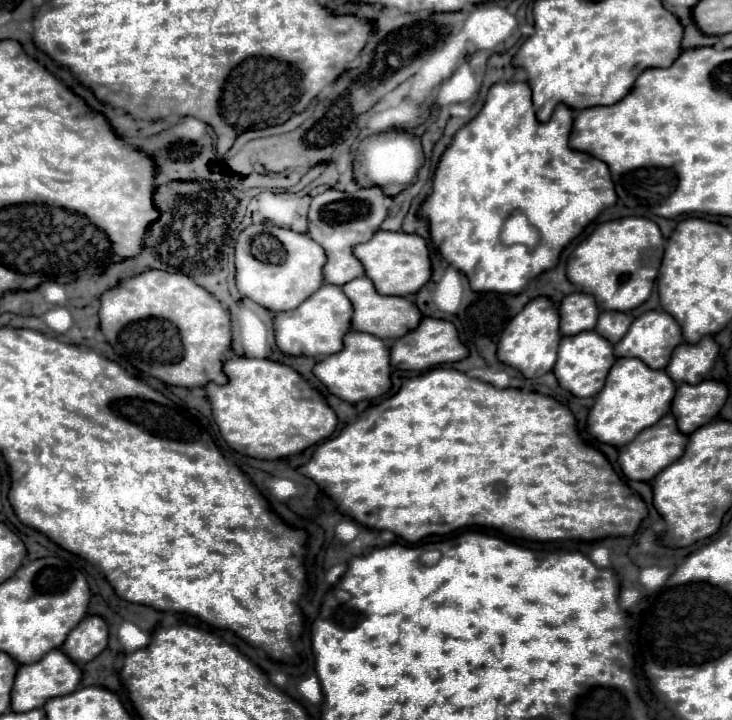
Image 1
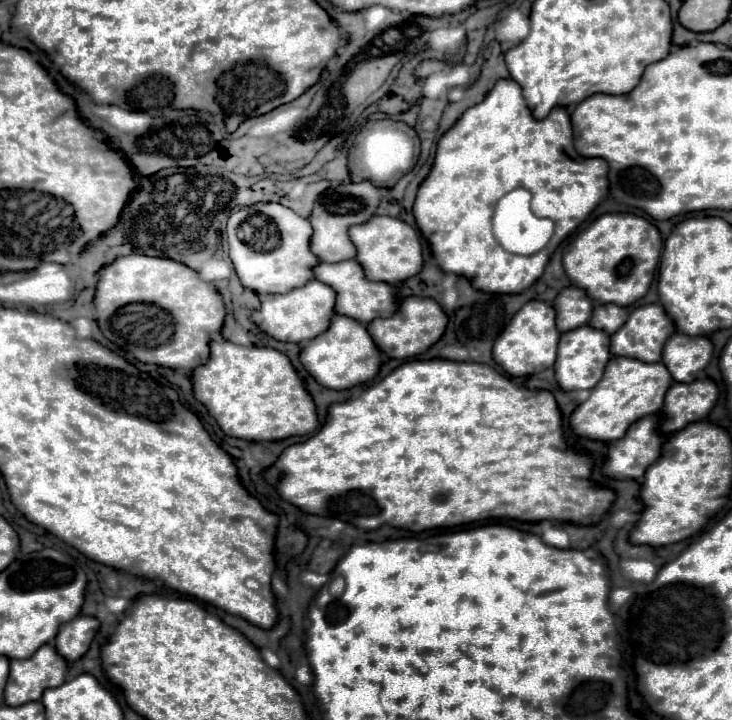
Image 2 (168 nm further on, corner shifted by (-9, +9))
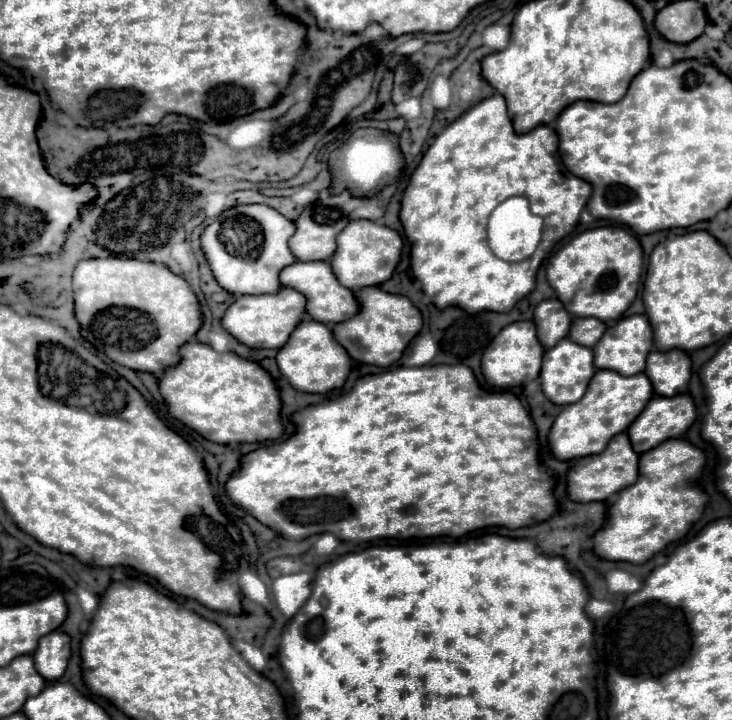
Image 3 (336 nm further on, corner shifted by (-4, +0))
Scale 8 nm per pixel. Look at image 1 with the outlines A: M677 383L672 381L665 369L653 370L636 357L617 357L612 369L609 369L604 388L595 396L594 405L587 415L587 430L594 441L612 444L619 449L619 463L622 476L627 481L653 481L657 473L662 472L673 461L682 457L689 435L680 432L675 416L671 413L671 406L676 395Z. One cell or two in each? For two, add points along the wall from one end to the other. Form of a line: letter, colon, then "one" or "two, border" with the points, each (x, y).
A: two, border (670, 413), (642, 429), (619, 449)

